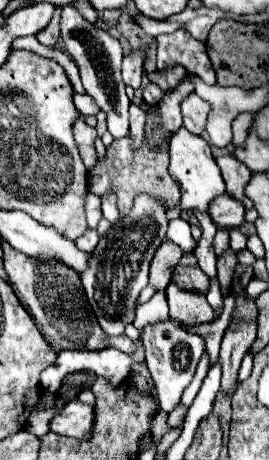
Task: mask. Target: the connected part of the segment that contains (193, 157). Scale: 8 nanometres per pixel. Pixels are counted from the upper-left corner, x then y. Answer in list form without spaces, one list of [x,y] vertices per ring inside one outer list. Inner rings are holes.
[[[181,127],[169,141],[169,175],[179,183],[181,187],[181,203],[173,209],[167,211],[166,216],[168,220],[173,220],[179,217],[183,211],[201,211],[205,215],[209,215],[209,205],[215,197],[225,193],[225,183],[221,177],[221,171],[211,155],[211,147],[209,143],[199,137],[189,133],[185,127]]]

